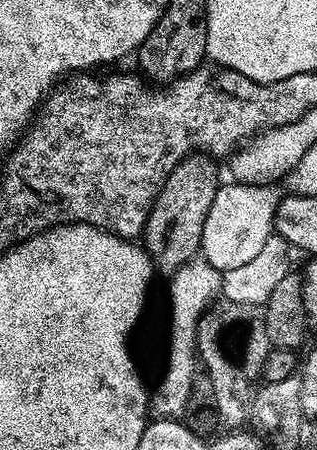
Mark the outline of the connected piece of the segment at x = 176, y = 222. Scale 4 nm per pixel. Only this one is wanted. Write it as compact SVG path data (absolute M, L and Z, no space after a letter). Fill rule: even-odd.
M196 152L180 160L177 168L169 172L151 211L147 213L147 223L143 225L141 235L142 245L158 273L160 270L164 276L175 274L200 253L202 229L221 185L219 166L220 163L210 154Z

